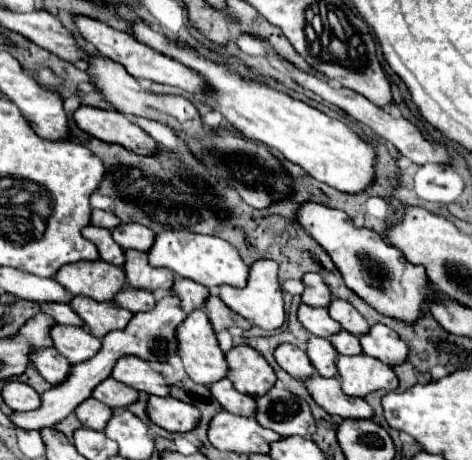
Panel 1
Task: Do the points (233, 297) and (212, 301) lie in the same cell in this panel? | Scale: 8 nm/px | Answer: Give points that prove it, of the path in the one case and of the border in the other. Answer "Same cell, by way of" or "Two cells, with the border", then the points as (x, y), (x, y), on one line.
Two cells, with the border (216, 293), (220, 301), (223, 301), (224, 305), (228, 306), (228, 309), (233, 310), (240, 317), (251, 322), (252, 326)

